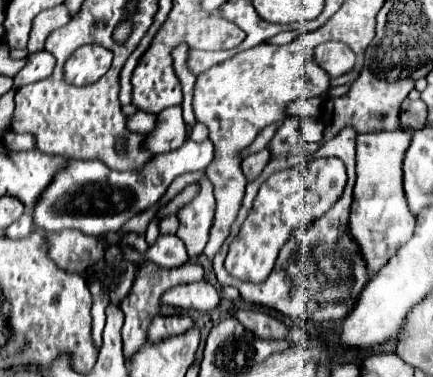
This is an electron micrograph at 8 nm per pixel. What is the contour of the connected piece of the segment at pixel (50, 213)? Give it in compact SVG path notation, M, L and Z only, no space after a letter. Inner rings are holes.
M190 139L176 151L156 155L142 171L110 171L102 161L68 159L68 163L54 175L52 183L44 189L38 203L32 209L34 229L58 233L62 229L78 229L86 235L116 233L128 221L132 213L146 211L156 205L166 193L168 185L184 173L202 171L214 159L214 145L210 141L194 143Z

